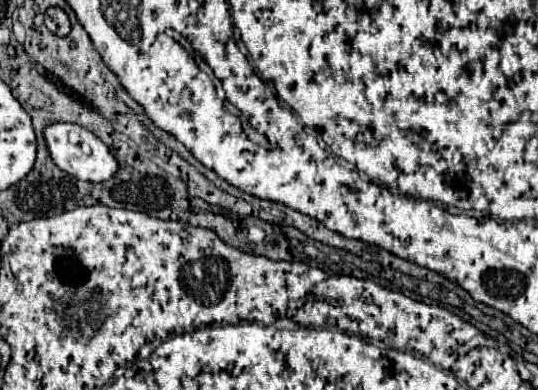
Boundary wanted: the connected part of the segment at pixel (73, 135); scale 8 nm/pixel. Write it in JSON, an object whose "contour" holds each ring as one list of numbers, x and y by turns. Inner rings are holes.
{"contour":[[54,123,50,127,44,129,44,137,46,137,46,145,48,151,54,159,54,163,64,169,66,173,82,179,82,181,94,181,94,183,102,183,108,181,116,175,118,171,118,161,112,155,112,151,100,141,100,137,96,137,92,131,74,125,74,123]]}

